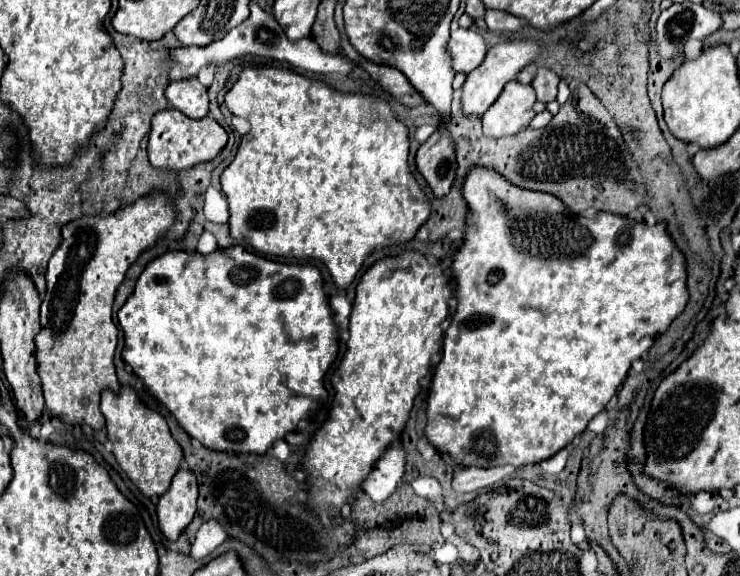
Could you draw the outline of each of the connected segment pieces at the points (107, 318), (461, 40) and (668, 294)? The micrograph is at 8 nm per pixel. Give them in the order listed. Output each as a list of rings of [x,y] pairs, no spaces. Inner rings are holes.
[[[144,195],[136,203],[124,205],[106,215],[84,215],[62,227],[62,241],[56,249],[56,255],[48,261],[46,281],[48,289],[42,299],[40,321],[42,329],[36,335],[36,359],[38,375],[42,379],[46,407],[52,415],[60,417],[66,423],[80,425],[86,423],[92,429],[104,427],[104,415],[100,413],[100,393],[110,387],[112,391],[120,389],[116,369],[114,369],[114,351],[118,343],[118,327],[112,321],[112,303],[120,283],[124,281],[130,265],[144,251],[152,249],[160,239],[166,237],[168,229],[176,221],[176,205],[168,195]]]
[[[458,27],[452,31],[448,49],[452,55],[454,71],[464,71],[464,73],[474,71],[484,61],[484,55],[488,51],[484,37],[476,31],[464,29],[464,27]]]
[[[488,167],[470,169],[464,183],[464,197],[470,207],[470,219],[476,221],[476,227],[468,227],[464,245],[460,247],[452,263],[452,271],[458,283],[456,287],[458,307],[456,313],[452,315],[450,327],[446,329],[442,359],[433,370],[428,396],[426,437],[440,453],[448,453],[452,459],[456,459],[454,463],[464,467],[496,467],[496,465],[522,467],[528,463],[540,463],[556,455],[560,449],[572,443],[576,435],[580,435],[586,429],[592,417],[596,417],[616,395],[620,383],[626,379],[630,371],[632,361],[640,359],[654,345],[654,339],[662,335],[670,327],[670,323],[686,309],[686,303],[690,299],[686,287],[688,279],[686,257],[674,243],[672,235],[668,233],[668,225],[664,221],[658,221],[656,225],[646,225],[646,221],[636,221],[636,219],[630,221],[628,217],[612,213],[598,213],[596,217],[564,213],[562,203],[554,195],[520,189],[504,181],[504,177],[500,177],[494,169]],[[518,197],[548,197],[548,201],[540,211],[536,211],[536,207],[534,211],[522,211],[522,207],[518,207]]]

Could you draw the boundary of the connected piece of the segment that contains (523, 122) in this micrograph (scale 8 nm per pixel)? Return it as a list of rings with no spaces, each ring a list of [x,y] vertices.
[[[510,81],[500,97],[492,103],[492,107],[482,115],[484,135],[498,139],[528,129],[536,115],[534,103],[536,93],[532,85],[520,85],[518,81]]]

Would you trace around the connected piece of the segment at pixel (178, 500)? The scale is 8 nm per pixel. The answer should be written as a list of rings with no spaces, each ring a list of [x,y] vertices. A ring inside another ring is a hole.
[[[180,467],[172,479],[170,489],[160,497],[156,505],[158,525],[168,541],[176,541],[178,535],[190,525],[196,513],[198,481],[194,471]]]

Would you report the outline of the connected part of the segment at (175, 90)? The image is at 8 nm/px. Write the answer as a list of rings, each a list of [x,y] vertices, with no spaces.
[[[198,79],[172,81],[166,89],[166,99],[174,109],[182,111],[192,119],[206,117],[210,105],[208,89]]]

